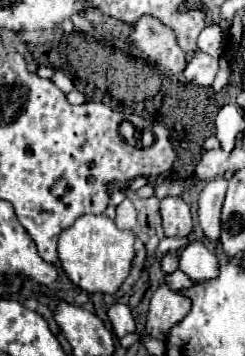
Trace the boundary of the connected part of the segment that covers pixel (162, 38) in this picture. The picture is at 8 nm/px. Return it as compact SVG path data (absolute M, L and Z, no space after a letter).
M141 17L133 25L131 39L139 51L161 65L167 73L181 73L185 69L185 53L177 45L173 31L163 23L157 23L157 19Z

